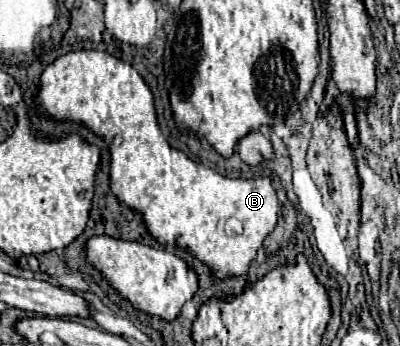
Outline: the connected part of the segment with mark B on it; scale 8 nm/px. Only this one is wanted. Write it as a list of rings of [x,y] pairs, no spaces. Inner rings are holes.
[[[102,50],[68,52],[44,68],[42,88],[36,96],[36,104],[44,116],[52,116],[56,120],[84,122],[92,132],[100,134],[108,142],[112,142],[114,136],[122,138],[122,144],[112,148],[112,192],[118,196],[120,202],[144,214],[148,232],[158,242],[188,248],[196,254],[198,260],[206,262],[218,278],[248,272],[248,266],[256,258],[258,248],[262,246],[264,238],[274,230],[278,220],[278,196],[272,186],[272,180],[268,176],[252,180],[232,180],[214,172],[208,166],[190,160],[182,150],[172,148],[158,126],[152,88],[132,64]]]

